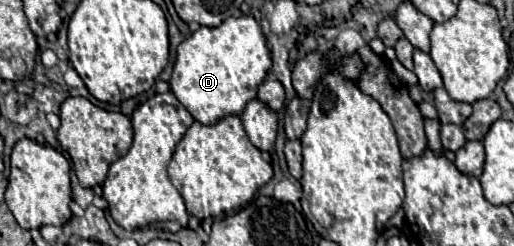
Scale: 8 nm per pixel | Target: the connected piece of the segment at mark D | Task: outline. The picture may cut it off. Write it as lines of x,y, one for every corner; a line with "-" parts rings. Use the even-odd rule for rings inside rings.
231,16
215,28
201,26
177,48
171,92
201,124
215,124
229,114
241,114
245,104
257,96
259,84
271,68
271,52
259,22
253,16

